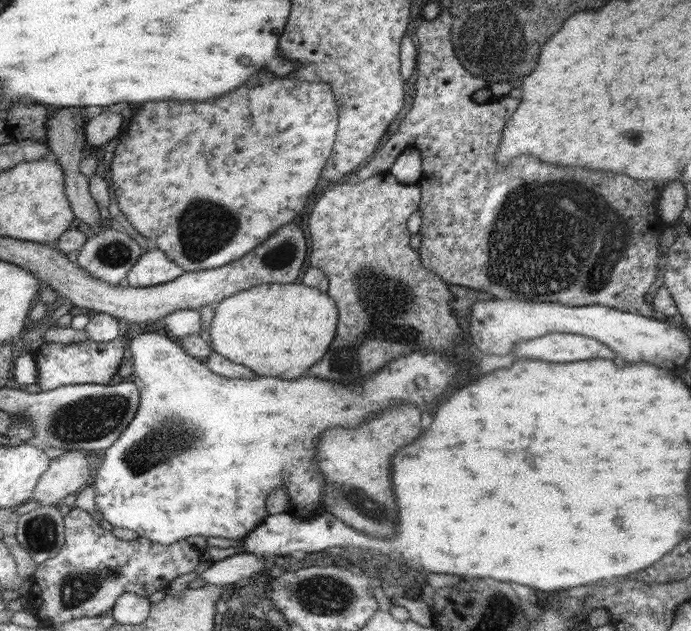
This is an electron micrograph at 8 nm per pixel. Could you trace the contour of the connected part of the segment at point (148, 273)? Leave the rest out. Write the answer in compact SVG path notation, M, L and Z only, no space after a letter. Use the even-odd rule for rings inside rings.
M152 249L142 254L136 265L129 270L125 284L134 288L164 285L184 274L181 266L170 259L164 251Z

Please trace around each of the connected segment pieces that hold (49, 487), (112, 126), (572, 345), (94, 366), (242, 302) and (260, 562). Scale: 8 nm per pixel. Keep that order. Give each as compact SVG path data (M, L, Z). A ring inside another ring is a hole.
M66 451L51 460L49 469L38 481L30 501L38 506L52 506L84 488L84 482L90 478L90 464L84 451Z
M108 107L104 108L102 114L87 120L83 128L85 140L94 146L106 146L122 128L122 116L110 112Z
M550 333L530 342L516 342L516 356L538 358L546 362L578 362L590 358L614 360L614 352L598 339L579 334Z
M86 339L74 344L44 343L34 350L34 359L38 365L38 380L42 391L54 390L59 386L72 384L104 384L107 385L117 374L119 366L124 363L124 349L120 339L110 342L94 342Z
M301 282L286 284L261 284L233 294L211 308L212 325L205 333L214 353L224 355L232 362L250 367L258 376L272 376L286 380L298 380L312 368L312 364L329 352L329 346L337 338L339 322L337 302L318 287L310 288Z
M240 553L211 566L200 574L200 579L207 585L225 587L225 585L239 585L254 573L259 573L264 568L265 558L259 558L256 554Z

